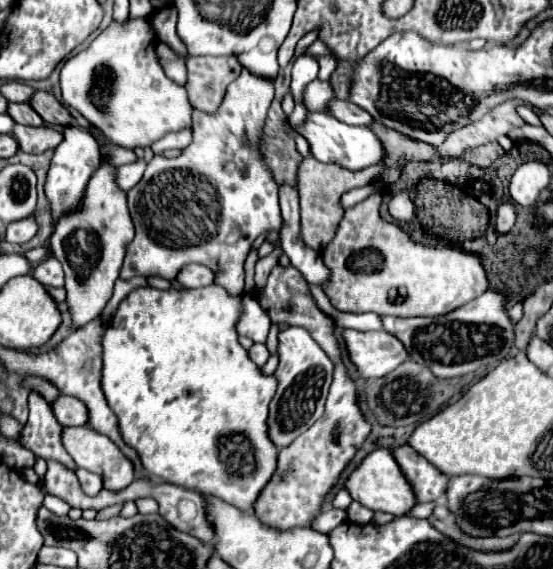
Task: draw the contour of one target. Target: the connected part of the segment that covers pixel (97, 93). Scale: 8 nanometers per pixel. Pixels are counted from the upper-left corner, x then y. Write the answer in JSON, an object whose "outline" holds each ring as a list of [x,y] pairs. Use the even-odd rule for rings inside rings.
{"outline":[[[147,18],[127,20],[121,24],[111,24],[107,30],[103,30],[89,48],[81,50],[79,54],[71,56],[63,70],[61,70],[61,92],[63,102],[67,106],[73,106],[79,110],[91,124],[99,128],[99,132],[113,144],[135,148],[135,146],[151,146],[155,140],[163,138],[169,132],[181,132],[191,126],[191,104],[187,100],[187,92],[183,86],[169,80],[159,64],[159,58],[155,54],[157,38],[149,26]]]}

